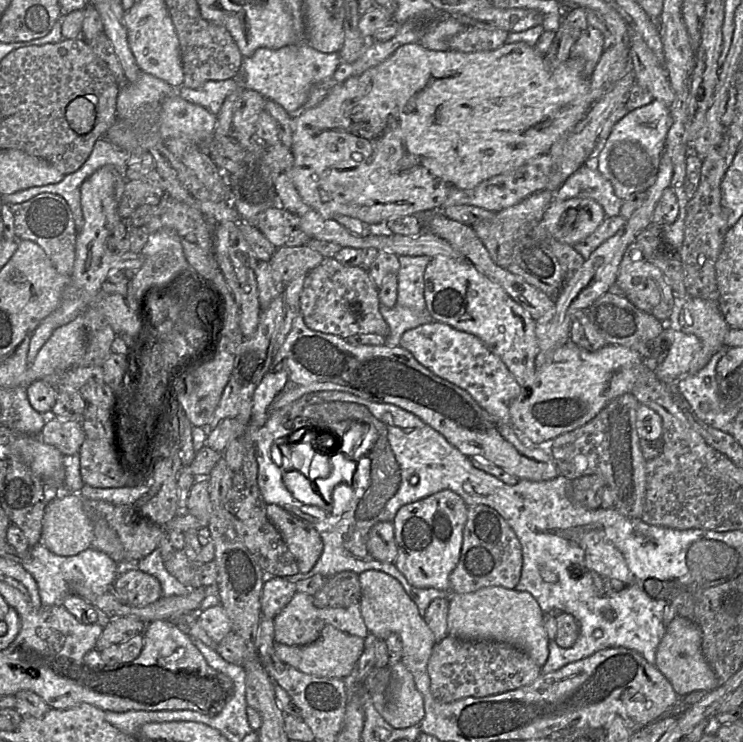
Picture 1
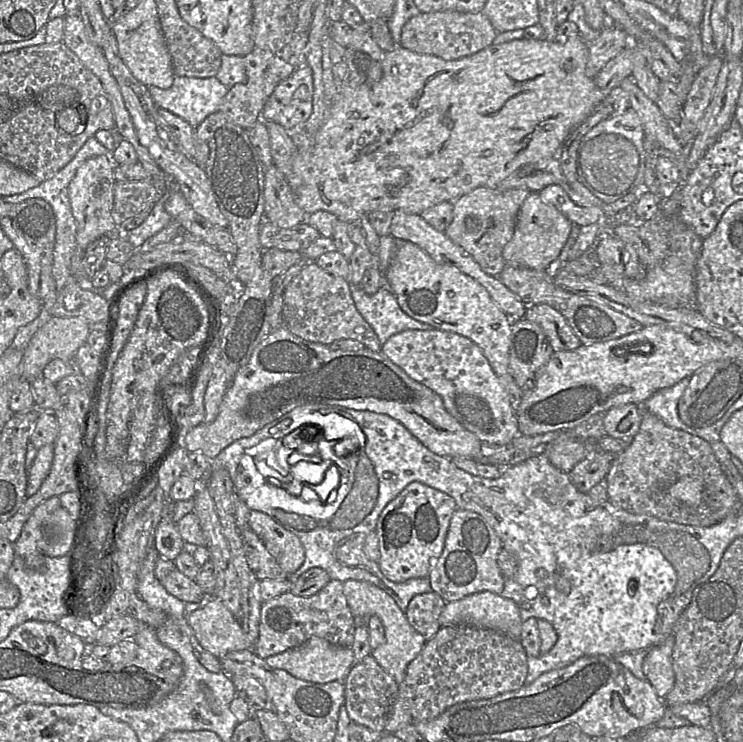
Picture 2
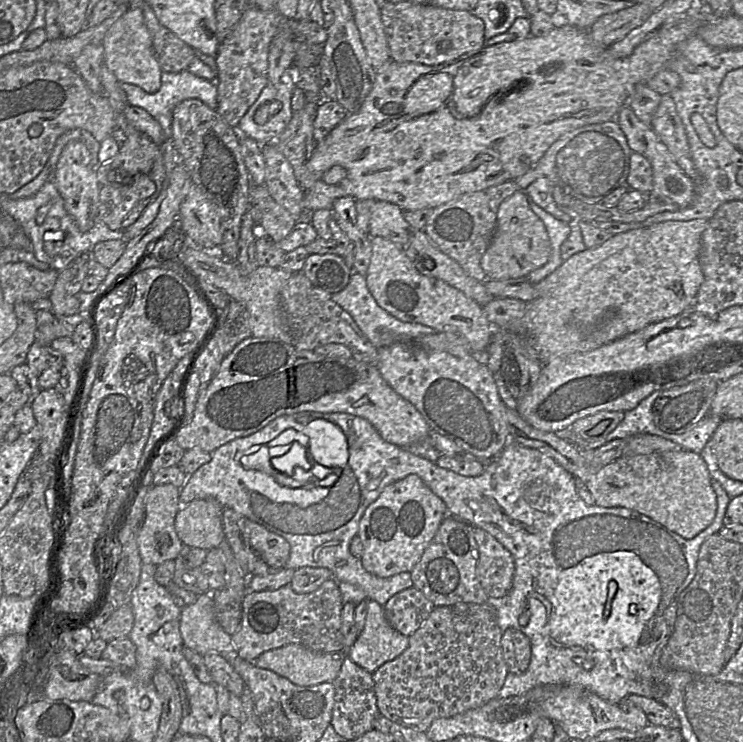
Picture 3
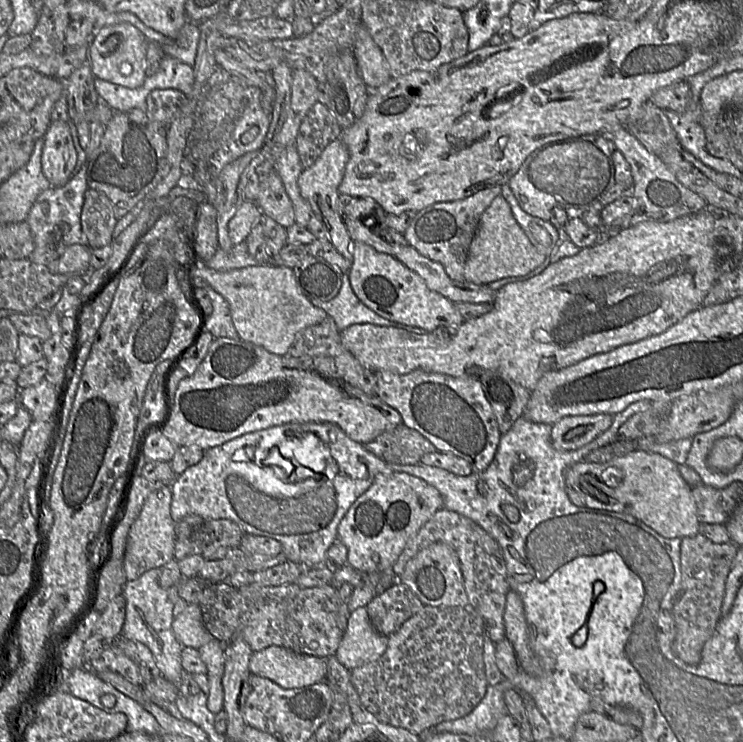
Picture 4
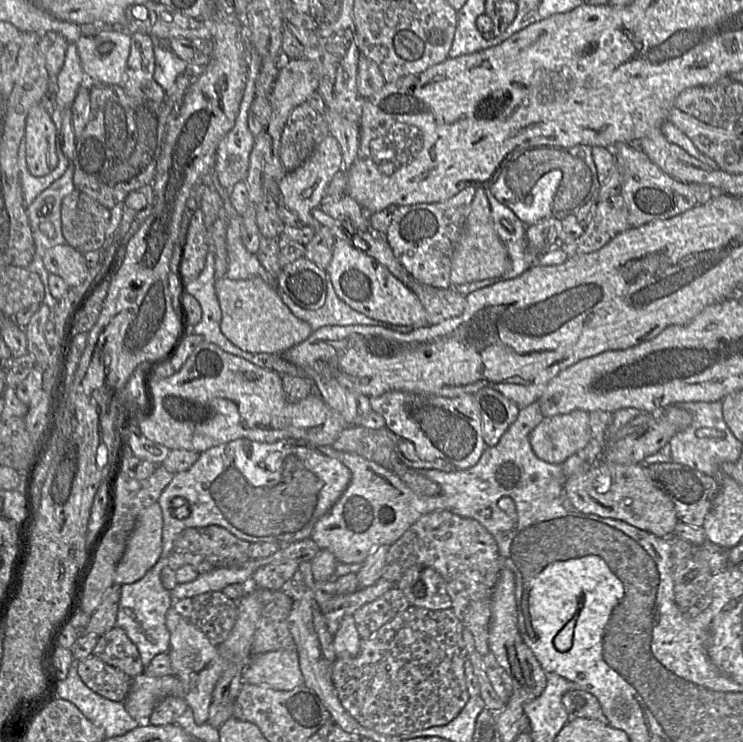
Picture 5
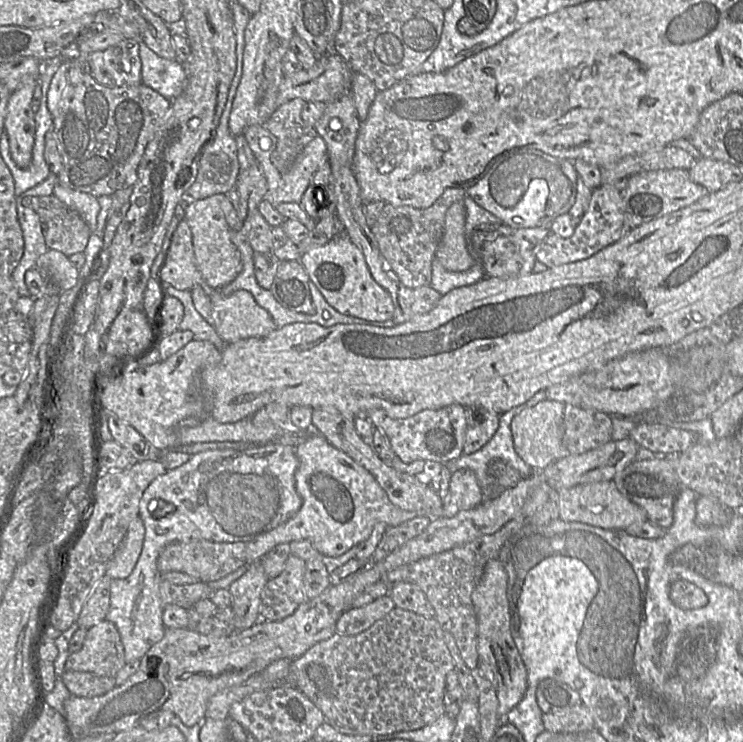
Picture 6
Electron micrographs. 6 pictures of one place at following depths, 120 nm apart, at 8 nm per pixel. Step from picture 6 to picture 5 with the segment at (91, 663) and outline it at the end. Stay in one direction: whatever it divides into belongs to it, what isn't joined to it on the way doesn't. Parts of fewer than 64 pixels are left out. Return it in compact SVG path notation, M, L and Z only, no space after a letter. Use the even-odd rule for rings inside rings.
M118 625L98 637L91 655L122 670L131 678L143 674L146 668L137 646Z

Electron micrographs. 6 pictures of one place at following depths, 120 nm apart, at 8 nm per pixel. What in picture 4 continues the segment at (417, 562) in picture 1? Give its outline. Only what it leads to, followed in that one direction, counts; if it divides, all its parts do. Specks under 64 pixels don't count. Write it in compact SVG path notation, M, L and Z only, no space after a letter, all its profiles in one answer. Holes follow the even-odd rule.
M402 472L378 474L338 526L337 540L348 550L347 565L360 573L391 573L407 543L441 508L440 493L420 478Z

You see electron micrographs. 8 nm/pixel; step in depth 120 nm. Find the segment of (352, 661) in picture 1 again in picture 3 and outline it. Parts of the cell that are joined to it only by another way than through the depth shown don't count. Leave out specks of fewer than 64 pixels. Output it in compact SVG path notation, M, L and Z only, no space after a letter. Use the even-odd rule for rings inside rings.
M287 645L261 654L253 663L299 686L332 683L341 670L346 653L323 654L300 645Z

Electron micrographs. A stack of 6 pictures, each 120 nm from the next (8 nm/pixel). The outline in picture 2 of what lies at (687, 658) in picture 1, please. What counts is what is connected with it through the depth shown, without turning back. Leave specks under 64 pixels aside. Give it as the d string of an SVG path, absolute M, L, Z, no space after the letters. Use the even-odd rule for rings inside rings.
M674 635L668 636L662 643L651 649L642 665L644 679L655 689L657 695L664 698L675 683L672 664Z

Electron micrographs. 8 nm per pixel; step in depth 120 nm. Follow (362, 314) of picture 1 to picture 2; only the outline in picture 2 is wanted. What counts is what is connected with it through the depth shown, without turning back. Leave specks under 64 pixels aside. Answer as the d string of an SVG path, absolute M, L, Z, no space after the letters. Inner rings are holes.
M315 261L308 262L284 290L284 327L308 342L328 346L342 339L352 339L362 343L368 350L379 352L383 344L380 344L373 328L357 310L351 295L351 286L347 279L329 274Z

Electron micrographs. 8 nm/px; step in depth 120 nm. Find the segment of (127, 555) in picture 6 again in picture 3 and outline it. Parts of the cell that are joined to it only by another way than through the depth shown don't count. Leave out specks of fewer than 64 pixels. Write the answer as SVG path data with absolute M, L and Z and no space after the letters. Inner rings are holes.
M172 484L151 485L145 498L145 516L137 532L137 545L143 564L162 564L180 556L183 543L175 530L175 518L180 509L180 488Z

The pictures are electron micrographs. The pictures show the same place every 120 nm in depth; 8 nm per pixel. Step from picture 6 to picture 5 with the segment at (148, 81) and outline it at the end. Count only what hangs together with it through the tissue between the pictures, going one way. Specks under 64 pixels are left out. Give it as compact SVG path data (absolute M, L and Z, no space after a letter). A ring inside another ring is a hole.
M158 45L154 47L154 55L154 80L166 93L173 93L177 79L188 70L189 65L168 49Z

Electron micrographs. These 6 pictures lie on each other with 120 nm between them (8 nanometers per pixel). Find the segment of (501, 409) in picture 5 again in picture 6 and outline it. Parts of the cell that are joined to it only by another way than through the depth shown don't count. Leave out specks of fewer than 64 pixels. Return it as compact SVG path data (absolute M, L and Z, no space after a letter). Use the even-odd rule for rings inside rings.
M466 407L467 430L463 455L481 449L495 435L500 415L481 407Z

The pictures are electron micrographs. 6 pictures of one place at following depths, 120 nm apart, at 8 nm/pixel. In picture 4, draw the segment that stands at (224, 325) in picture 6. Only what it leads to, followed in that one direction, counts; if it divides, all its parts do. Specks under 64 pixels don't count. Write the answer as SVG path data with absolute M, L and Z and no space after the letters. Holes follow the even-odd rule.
M198 253L190 268L201 282L207 283L226 299L238 338L273 354L285 356L298 332L321 323L328 316L303 294L293 268L261 264L218 271L200 262Z

